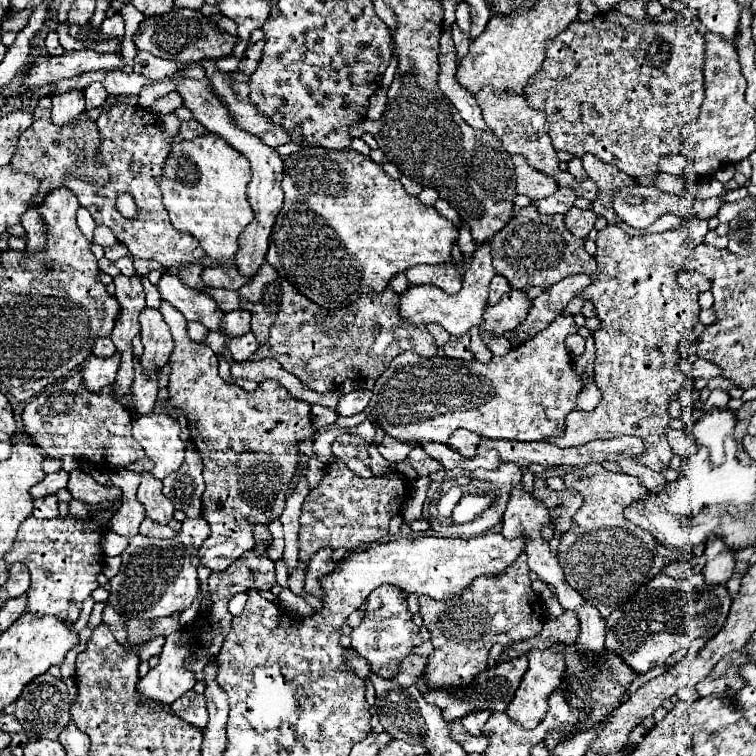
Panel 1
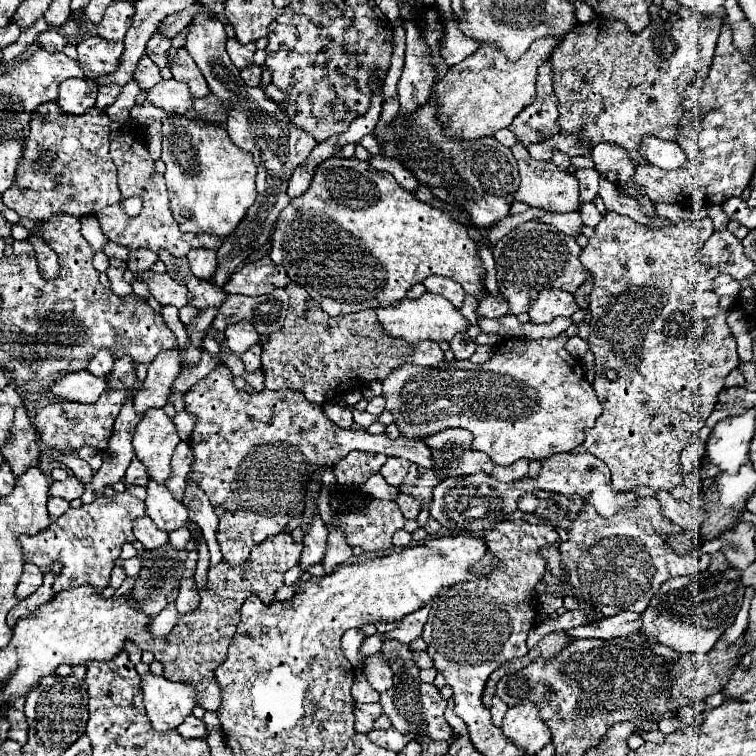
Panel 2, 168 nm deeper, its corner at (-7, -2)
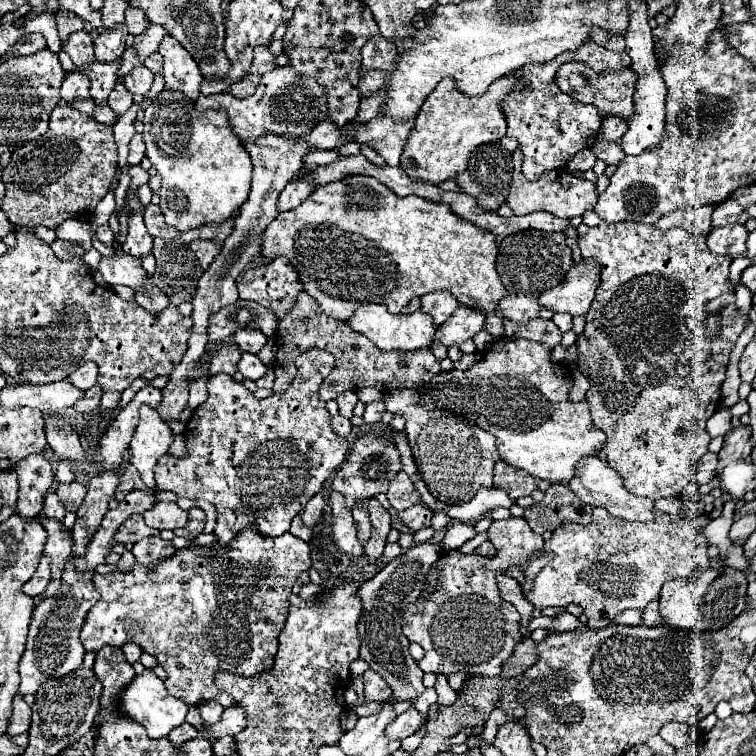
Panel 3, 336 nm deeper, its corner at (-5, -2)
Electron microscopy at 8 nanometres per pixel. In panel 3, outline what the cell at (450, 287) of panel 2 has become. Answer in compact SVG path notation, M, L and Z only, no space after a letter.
M446 290L428 292L420 300L422 300L422 310L428 312L436 320L436 324L446 322L460 306L458 300L452 296L452 292L446 292Z

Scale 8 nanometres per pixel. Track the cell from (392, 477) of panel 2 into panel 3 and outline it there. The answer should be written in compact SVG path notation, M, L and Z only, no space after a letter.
M400 470L394 478L392 478L392 484L388 486L388 492L386 492L392 508L396 510L406 510L410 508L414 502L418 502L420 494L416 492L412 480L408 478L408 474L404 470Z

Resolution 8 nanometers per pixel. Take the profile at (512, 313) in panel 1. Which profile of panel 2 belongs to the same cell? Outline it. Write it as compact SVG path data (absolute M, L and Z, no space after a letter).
M542 290L534 304L530 306L530 322L542 324L542 322L552 322L556 316L572 316L578 312L580 306L576 304L576 298L572 292L566 290Z

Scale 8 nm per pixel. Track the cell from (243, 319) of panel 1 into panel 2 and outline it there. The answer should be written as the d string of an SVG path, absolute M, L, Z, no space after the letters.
M238 322L238 324L232 324L226 328L224 332L226 336L226 344L232 352L236 354L244 354L250 346L254 346L260 338L260 334L256 332L256 328L248 322Z

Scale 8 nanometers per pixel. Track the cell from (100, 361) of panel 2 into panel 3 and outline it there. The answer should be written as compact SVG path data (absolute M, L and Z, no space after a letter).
M86 362L84 366L80 366L76 372L68 376L68 380L76 384L80 390L92 388L96 384L96 378L98 378L98 366L94 362Z

